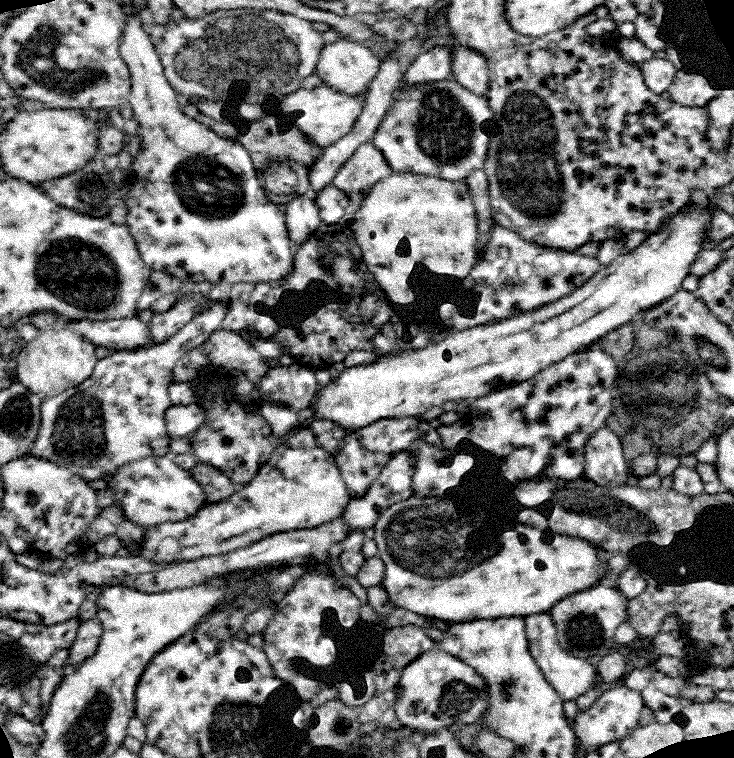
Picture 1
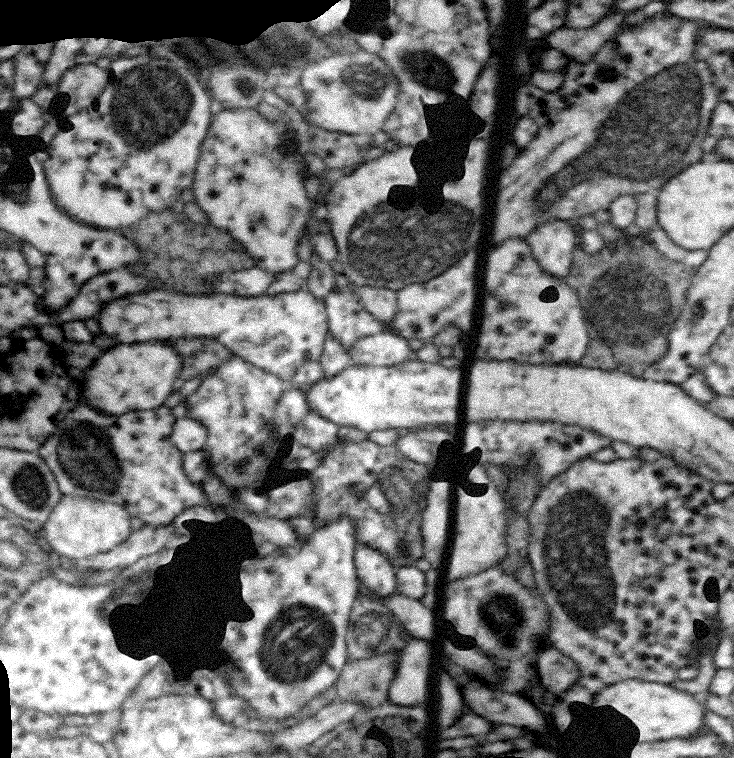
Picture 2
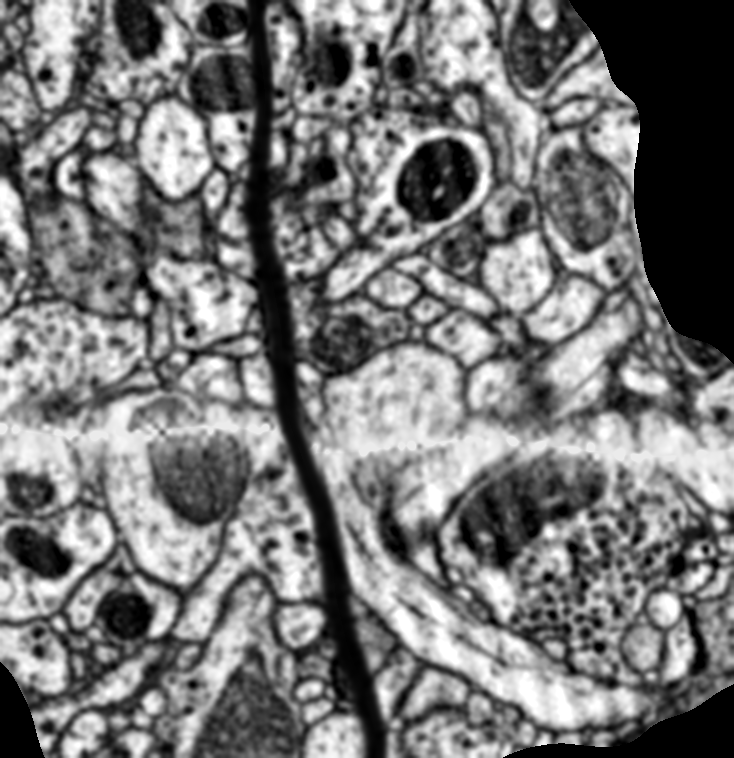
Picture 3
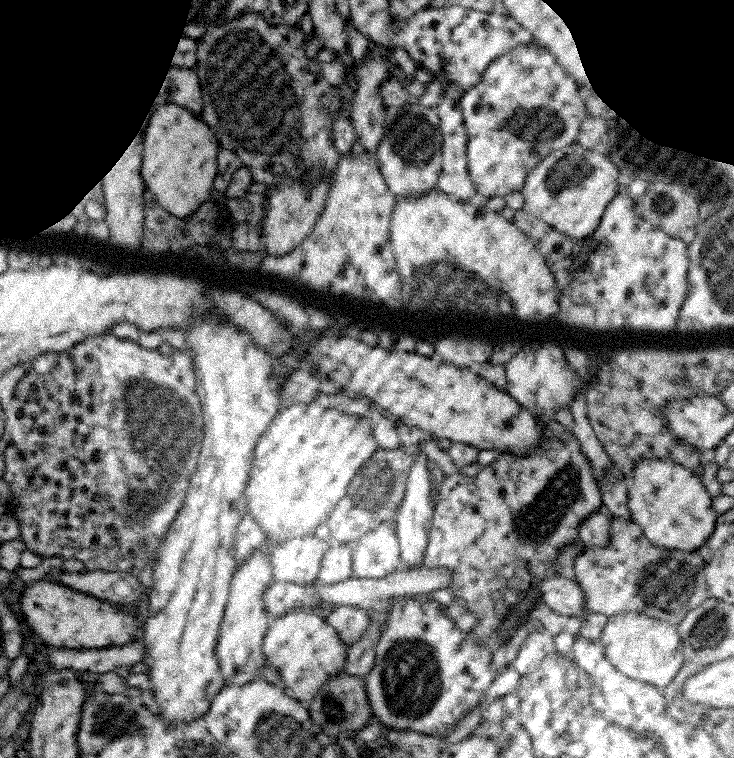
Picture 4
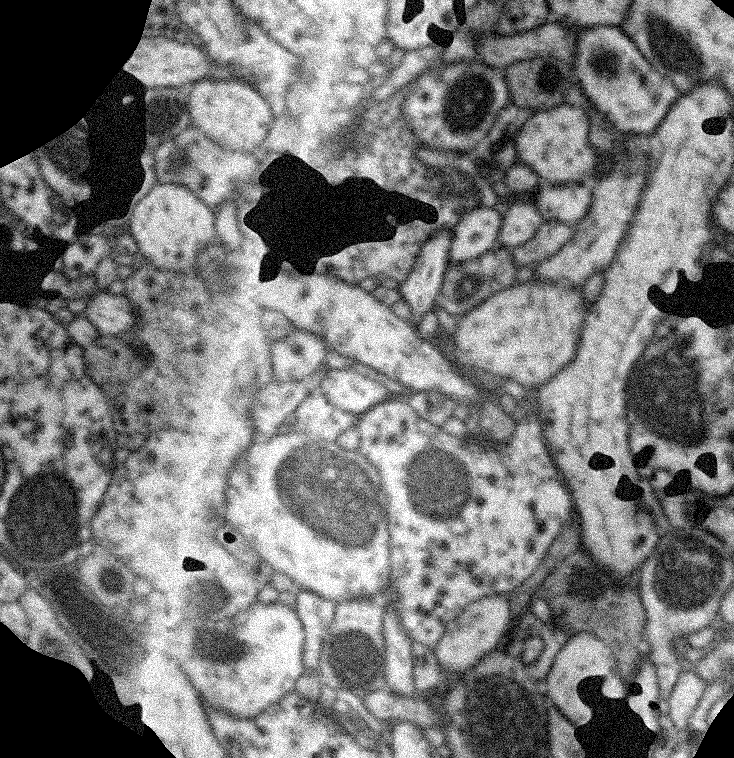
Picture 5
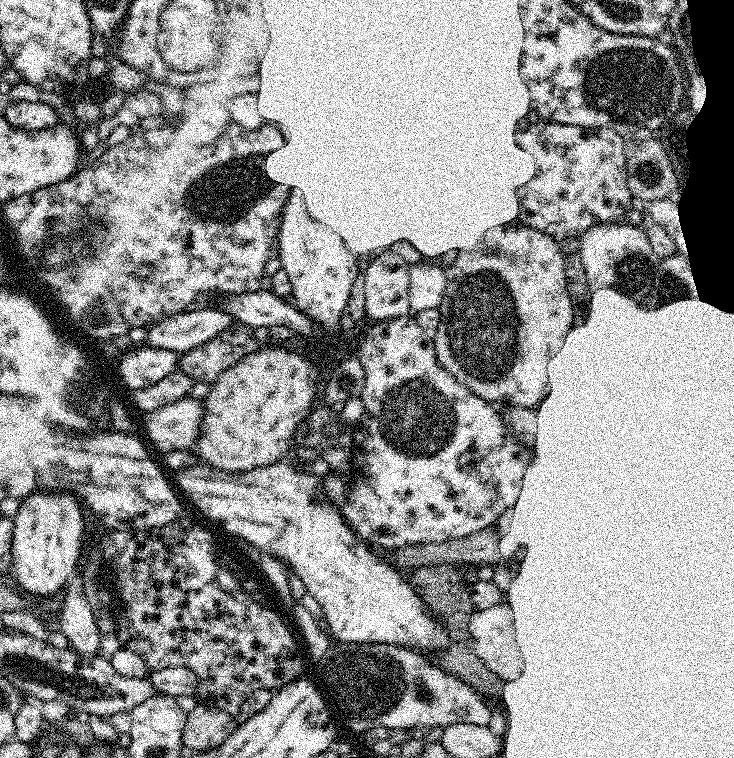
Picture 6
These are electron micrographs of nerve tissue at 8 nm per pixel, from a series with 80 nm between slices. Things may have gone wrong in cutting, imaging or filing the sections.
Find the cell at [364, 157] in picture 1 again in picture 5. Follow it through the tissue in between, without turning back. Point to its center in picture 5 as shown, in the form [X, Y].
[553, 238]

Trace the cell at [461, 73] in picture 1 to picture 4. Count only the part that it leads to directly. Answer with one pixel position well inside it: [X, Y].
[121, 589]

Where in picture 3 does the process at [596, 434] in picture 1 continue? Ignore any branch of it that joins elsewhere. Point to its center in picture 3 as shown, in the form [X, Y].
[300, 625]

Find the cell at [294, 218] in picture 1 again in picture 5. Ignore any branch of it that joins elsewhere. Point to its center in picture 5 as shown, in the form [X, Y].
[477, 231]

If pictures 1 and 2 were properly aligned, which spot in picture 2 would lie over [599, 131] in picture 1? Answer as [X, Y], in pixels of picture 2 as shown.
[656, 568]

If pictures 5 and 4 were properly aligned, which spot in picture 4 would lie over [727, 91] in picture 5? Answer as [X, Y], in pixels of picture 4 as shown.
[159, 744]

